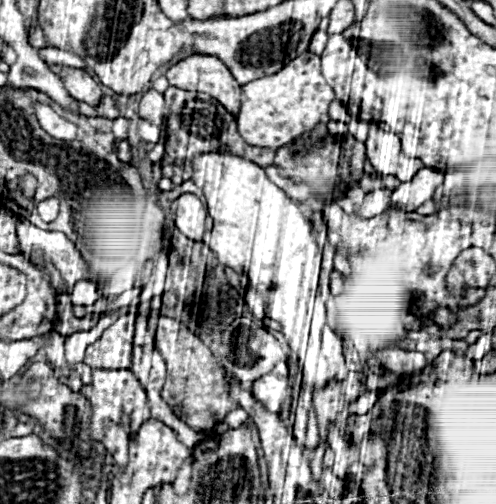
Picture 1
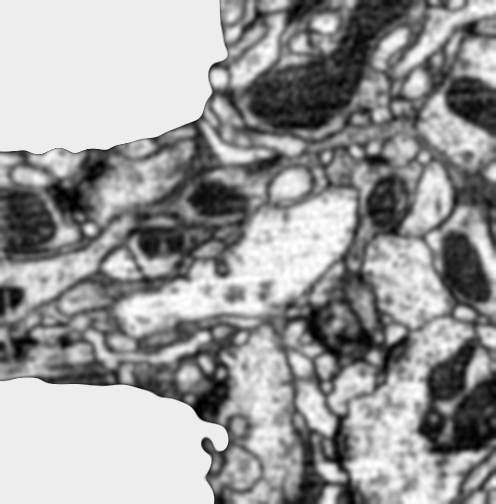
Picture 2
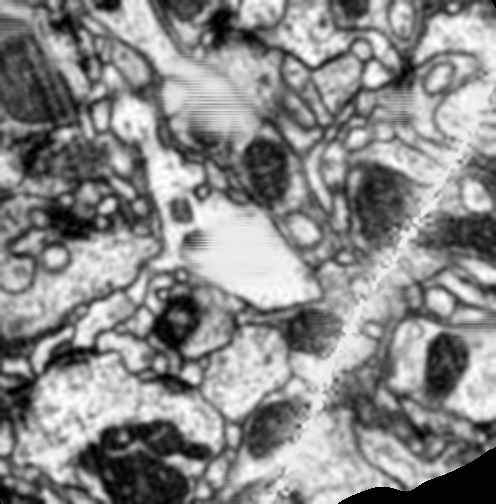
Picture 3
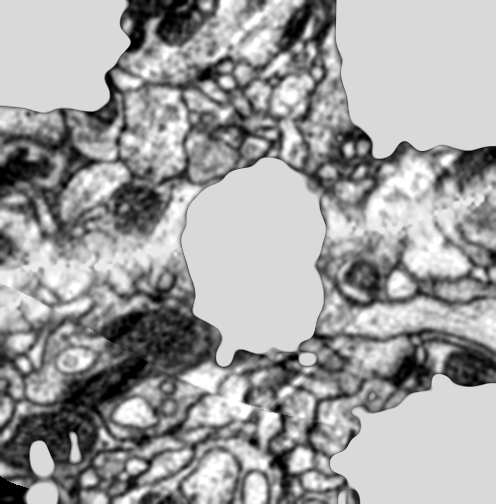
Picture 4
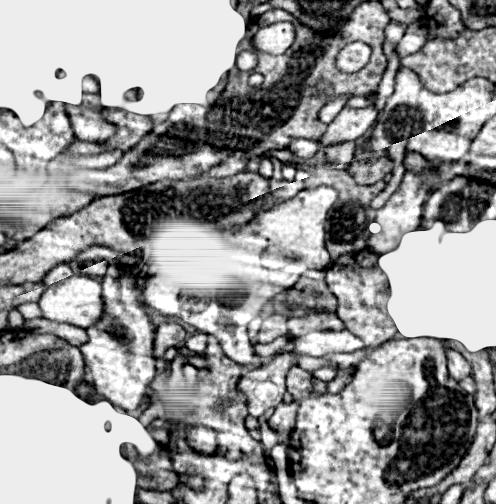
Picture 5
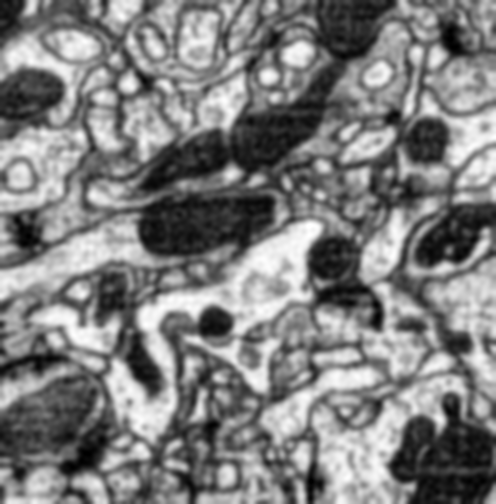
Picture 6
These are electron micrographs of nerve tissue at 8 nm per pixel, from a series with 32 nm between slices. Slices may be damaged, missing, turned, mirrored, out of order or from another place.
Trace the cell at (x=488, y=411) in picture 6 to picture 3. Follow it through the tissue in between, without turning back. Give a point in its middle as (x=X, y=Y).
(x=217, y=472)

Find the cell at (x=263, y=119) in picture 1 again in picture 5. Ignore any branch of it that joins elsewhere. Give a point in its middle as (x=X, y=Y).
(x=364, y=282)

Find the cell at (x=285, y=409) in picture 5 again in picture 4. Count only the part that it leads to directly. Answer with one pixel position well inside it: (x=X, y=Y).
(x=279, y=65)

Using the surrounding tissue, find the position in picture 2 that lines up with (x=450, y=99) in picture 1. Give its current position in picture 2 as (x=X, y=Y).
(x=408, y=445)

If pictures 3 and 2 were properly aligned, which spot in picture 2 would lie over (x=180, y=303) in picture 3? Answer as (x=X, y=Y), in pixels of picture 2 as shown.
(x=322, y=323)

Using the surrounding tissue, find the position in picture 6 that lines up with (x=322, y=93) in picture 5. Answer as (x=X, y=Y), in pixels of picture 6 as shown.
(x=343, y=111)

